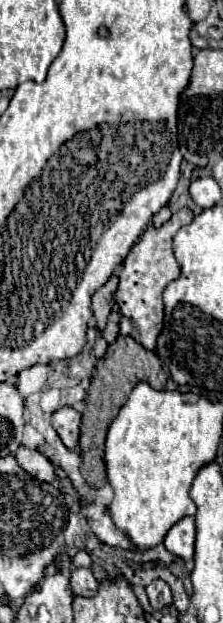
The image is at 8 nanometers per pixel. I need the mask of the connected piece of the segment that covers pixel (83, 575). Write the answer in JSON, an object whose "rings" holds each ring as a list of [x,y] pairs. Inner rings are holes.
{"rings":[[[73,569],[71,573],[71,591],[81,597],[93,597],[99,589],[99,581],[91,573],[91,569]]]}

